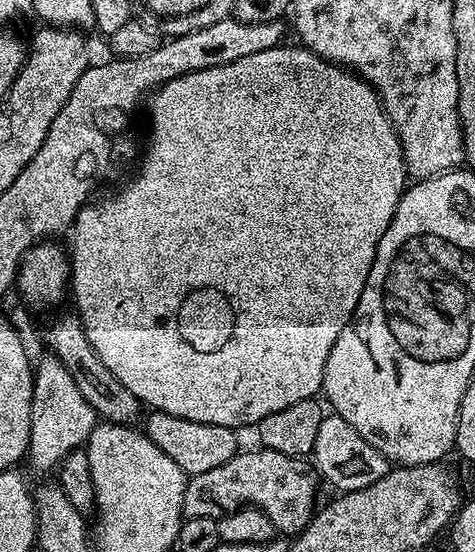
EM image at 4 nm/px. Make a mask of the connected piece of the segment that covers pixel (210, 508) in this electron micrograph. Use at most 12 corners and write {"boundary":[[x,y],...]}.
{"boundary":[[263,448],[184,483],[184,518],[241,508],[281,535],[312,521],[317,471]]}

